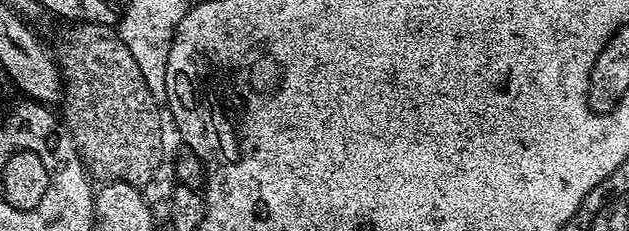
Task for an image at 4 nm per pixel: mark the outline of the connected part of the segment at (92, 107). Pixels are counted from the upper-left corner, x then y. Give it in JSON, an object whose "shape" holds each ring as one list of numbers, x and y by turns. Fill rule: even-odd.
{"shape":[[76,21,71,24,72,27,64,35,64,43,55,44,54,54,56,62,60,65,60,76,64,79,64,97,62,100,62,108,64,107,64,115,62,111,62,122,71,135,72,140,76,142,76,148,80,151,80,157,84,160,84,166,88,168,93,176,101,175,101,180,115,181,118,183,129,183,135,187,143,189,146,181,150,181,150,177,154,173,154,169,158,169,160,163,165,162,164,155,164,131,160,128,160,109,161,104,151,96,150,89,147,88,146,80,142,77,142,72,138,69,138,64,134,61,134,56,123,41,120,40,119,34,107,23,86,23]]}

